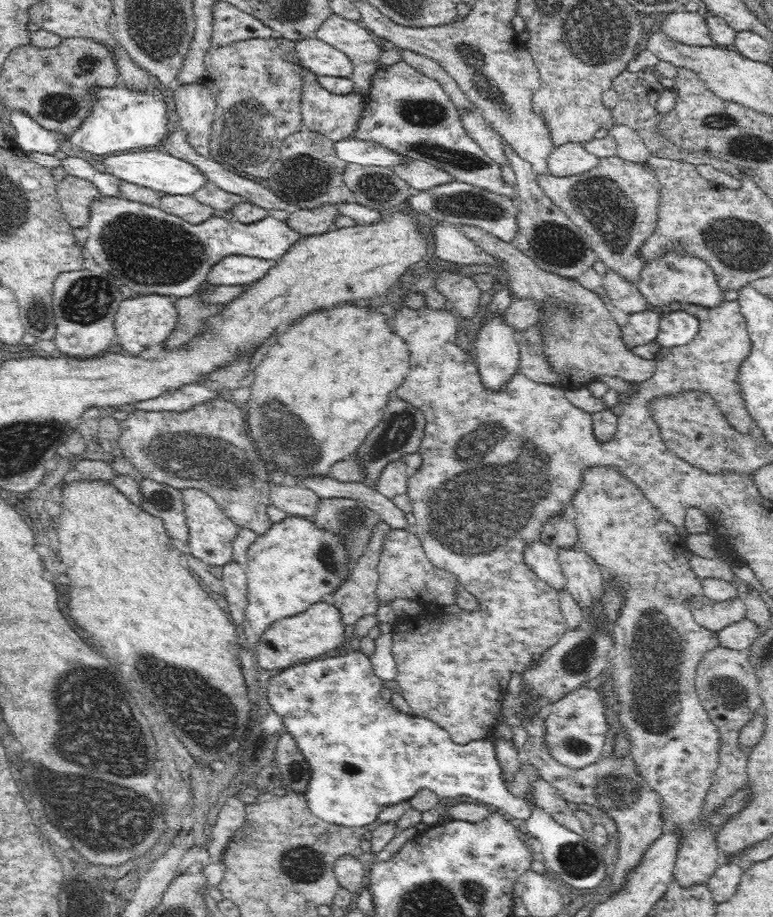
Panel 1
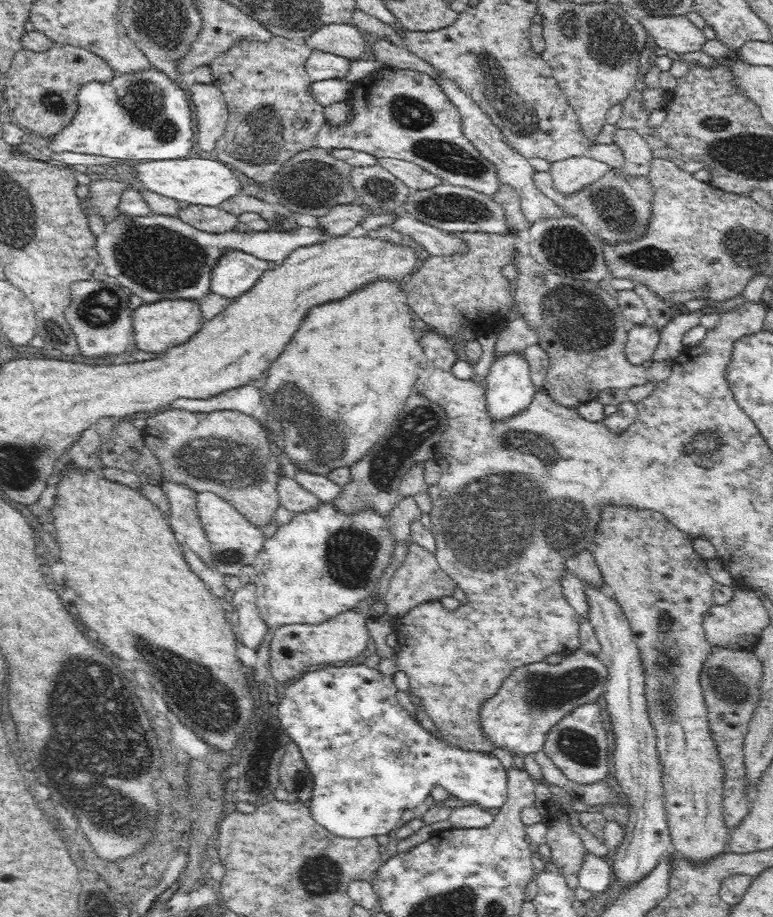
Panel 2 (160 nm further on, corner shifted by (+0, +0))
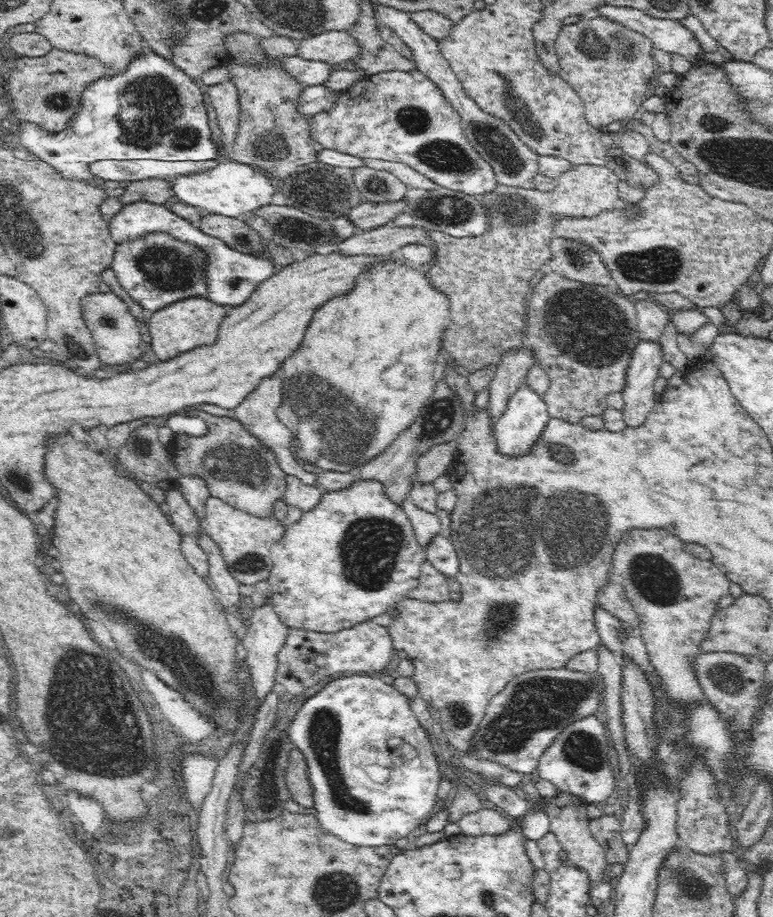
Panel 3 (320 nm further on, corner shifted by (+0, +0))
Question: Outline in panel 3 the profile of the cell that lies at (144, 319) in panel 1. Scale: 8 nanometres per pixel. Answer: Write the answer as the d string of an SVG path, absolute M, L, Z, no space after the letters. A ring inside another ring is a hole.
M208 297L185 298L161 307L160 310L153 312L147 322L152 337L152 350L156 352L154 356L158 356L160 361L167 361L195 347L215 343L217 331L226 315L224 305L212 302Z

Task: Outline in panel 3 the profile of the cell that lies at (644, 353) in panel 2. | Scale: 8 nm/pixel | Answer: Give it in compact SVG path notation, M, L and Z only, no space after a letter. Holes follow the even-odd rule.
M640 341L633 350L626 384L621 390L628 427L644 424L654 410L660 398L654 382L660 377L660 366L664 363L661 345L656 342Z

